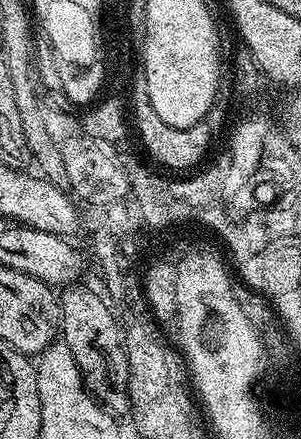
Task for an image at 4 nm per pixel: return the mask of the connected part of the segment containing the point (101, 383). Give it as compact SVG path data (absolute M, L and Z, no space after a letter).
M73 283L62 288L59 293L59 333L63 342L71 349L75 363L84 374L85 384L89 391L107 407L121 406L123 392L129 386L129 376L125 373L124 358L117 348L116 325L117 313L110 302L100 292L81 283Z

